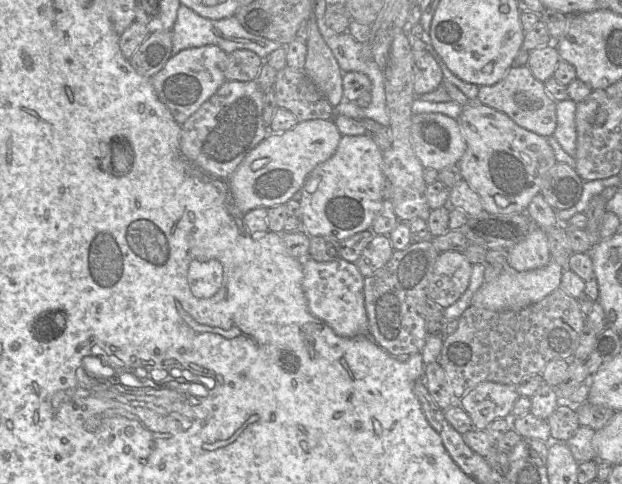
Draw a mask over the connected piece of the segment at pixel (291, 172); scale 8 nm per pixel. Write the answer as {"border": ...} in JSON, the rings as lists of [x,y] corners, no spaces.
{"border":[[[332,119],[301,121],[284,132],[269,132],[248,152],[229,178],[236,206],[241,212],[247,213],[257,207],[270,208],[285,204],[302,188],[312,170],[333,155],[341,137]]]}

